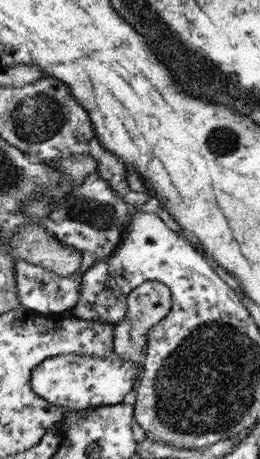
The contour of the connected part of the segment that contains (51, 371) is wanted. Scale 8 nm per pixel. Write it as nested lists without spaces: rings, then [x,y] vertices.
[[[112,351],[108,357],[94,354],[60,354],[38,363],[28,382],[29,391],[44,400],[46,404],[58,405],[66,413],[70,410],[82,411],[90,407],[99,407],[122,403],[126,394],[135,388],[143,365],[132,359],[122,361],[119,354]]]

